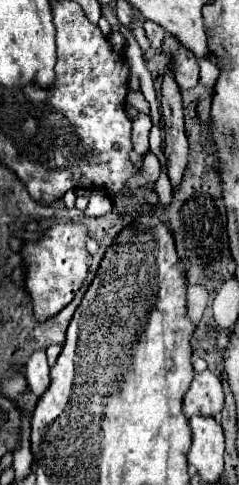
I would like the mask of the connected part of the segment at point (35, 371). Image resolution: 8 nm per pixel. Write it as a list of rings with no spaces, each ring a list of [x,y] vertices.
[[[44,351],[34,353],[34,355],[28,359],[26,367],[24,367],[24,377],[26,377],[26,381],[28,381],[28,389],[30,389],[36,397],[40,397],[40,395],[48,389],[48,385],[50,385],[50,375],[48,375],[48,371],[50,371],[50,367],[48,367],[48,363],[46,363],[46,353],[44,353]]]

